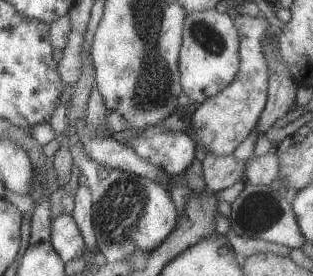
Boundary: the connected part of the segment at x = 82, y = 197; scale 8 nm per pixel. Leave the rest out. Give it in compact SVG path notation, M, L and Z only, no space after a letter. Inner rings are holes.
M80 186L74 196L74 211L72 217L75 219L86 247L92 251L92 259L95 258L97 250L97 235L93 224L93 201L89 187Z

